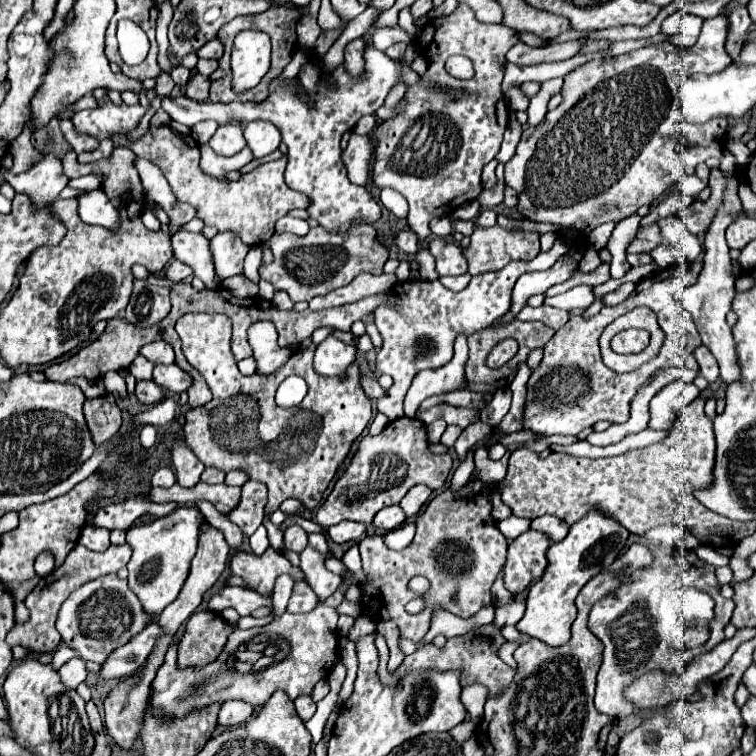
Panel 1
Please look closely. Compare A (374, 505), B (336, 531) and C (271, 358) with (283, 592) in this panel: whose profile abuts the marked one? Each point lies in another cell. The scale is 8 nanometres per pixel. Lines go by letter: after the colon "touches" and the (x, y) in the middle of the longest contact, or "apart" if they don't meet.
A: apart
B: apart
C: apart

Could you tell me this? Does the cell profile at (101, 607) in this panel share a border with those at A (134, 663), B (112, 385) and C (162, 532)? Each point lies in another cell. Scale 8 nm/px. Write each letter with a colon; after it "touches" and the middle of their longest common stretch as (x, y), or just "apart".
A: touches (124, 643)
B: apart
C: touches (138, 600)

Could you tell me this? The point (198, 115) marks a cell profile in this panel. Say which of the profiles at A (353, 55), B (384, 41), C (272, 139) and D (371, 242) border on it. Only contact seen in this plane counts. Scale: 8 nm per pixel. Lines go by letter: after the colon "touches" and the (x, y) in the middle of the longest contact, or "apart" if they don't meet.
A: touches (364, 67)
B: touches (375, 47)
C: touches (271, 123)
D: touches (343, 232)

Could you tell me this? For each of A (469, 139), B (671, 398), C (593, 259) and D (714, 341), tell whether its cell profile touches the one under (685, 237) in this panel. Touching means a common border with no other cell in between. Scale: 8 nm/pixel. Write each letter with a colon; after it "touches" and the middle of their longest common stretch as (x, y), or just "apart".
A: apart
B: apart
C: apart
D: touches (702, 247)

